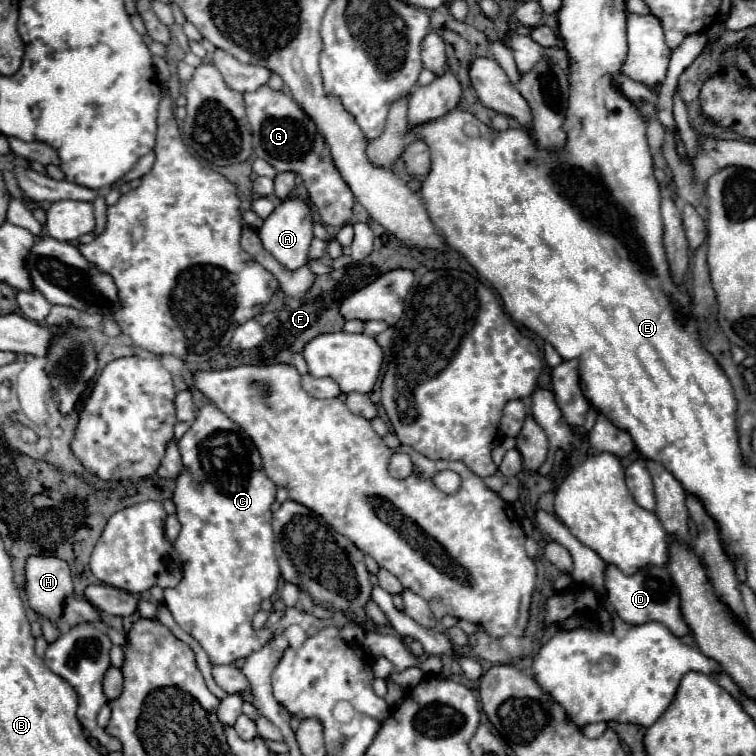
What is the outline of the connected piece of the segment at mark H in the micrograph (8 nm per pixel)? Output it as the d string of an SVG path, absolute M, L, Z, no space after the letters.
M27 557L25 593L31 609L55 621L61 615L65 597L73 593L69 565L65 565L59 557Z

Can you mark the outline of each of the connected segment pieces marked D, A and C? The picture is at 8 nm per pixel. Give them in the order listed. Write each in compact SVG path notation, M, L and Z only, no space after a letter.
M607 565L605 569L605 589L607 589L607 601L613 605L617 615L631 623L631 625L641 625L647 621L659 621L663 623L673 635L683 637L689 633L689 627L685 625L679 609L679 593L667 573L667 567L661 565L645 565L637 569L633 575L621 573L617 565Z
M285 199L281 201L275 211L265 219L263 227L259 229L259 239L263 247L289 271L295 271L307 263L307 253L309 245L313 239L313 221L311 221L311 211L309 205L303 203L301 199Z
M207 403L199 409L189 431L177 441L183 471L175 479L173 503L181 523L173 549L181 557L181 581L165 589L165 605L173 613L177 625L197 639L213 665L231 665L249 653L261 649L271 631L253 629L253 615L259 611L263 597L271 597L279 585L279 565L275 557L275 535L271 529L271 503L275 501L275 483L263 471L261 455L251 437L217 405Z

